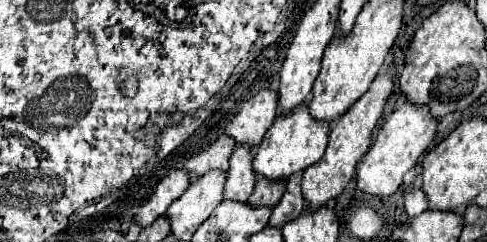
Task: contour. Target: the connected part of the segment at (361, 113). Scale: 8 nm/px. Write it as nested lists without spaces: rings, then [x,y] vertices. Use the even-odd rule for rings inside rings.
[[[391,62],[389,66],[385,66],[383,74],[379,74],[373,84],[369,86],[369,90],[353,104],[353,108],[349,108],[349,112],[345,112],[339,120],[333,122],[331,126],[331,134],[329,134],[329,144],[327,150],[323,154],[323,158],[309,166],[303,174],[303,198],[305,204],[309,208],[319,208],[323,204],[327,204],[331,198],[339,196],[343,192],[343,188],[349,184],[349,180],[355,174],[357,162],[363,158],[363,154],[369,150],[369,142],[371,142],[371,132],[377,126],[377,120],[383,114],[383,108],[387,104],[387,98],[393,92],[393,76],[397,72],[397,64]]]

